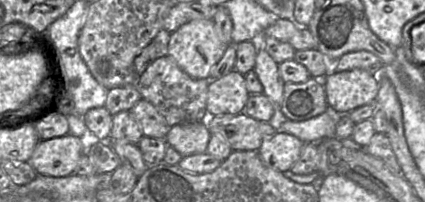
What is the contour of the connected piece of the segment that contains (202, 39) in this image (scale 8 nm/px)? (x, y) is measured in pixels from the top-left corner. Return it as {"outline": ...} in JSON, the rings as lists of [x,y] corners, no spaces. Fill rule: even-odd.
{"outline":[[[197,19],[170,34],[167,54],[172,56],[177,65],[190,77],[209,80],[211,70],[223,57],[228,45],[219,38],[213,20]]]}

